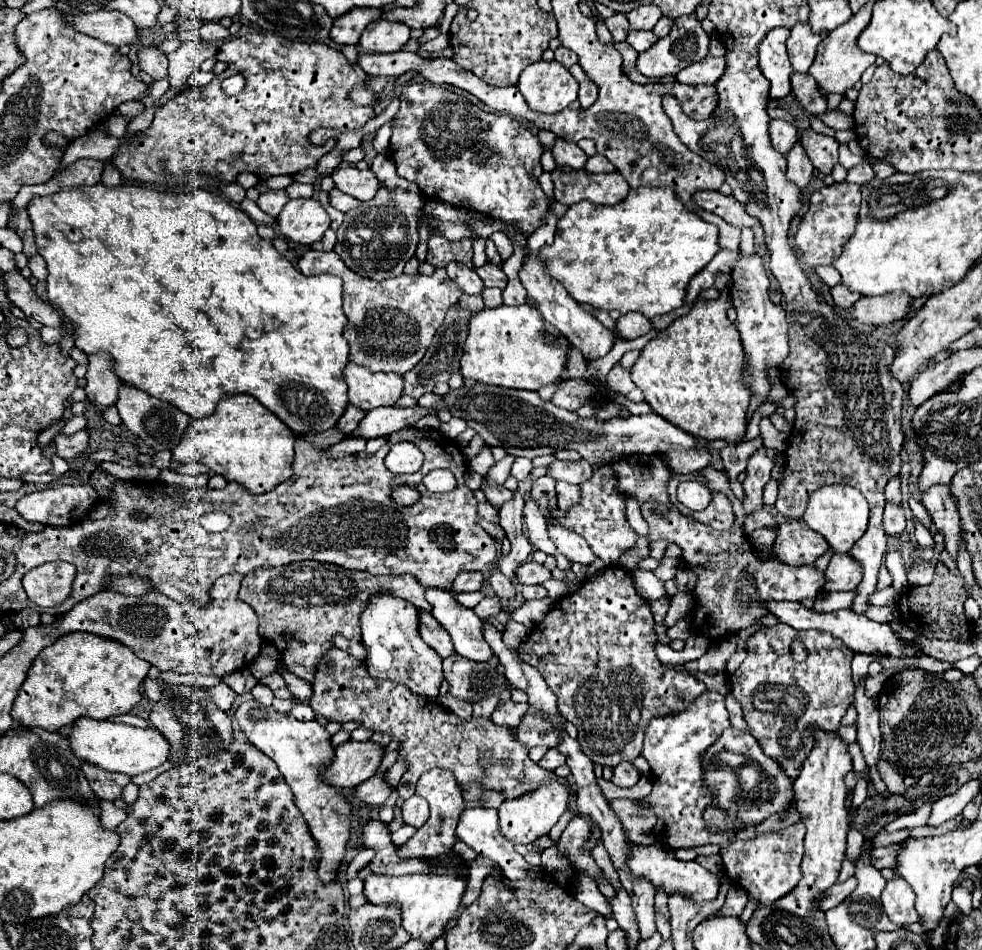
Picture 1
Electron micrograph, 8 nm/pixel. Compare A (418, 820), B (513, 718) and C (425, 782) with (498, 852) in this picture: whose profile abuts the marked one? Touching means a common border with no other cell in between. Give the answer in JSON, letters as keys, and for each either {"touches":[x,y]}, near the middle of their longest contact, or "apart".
{"A":"apart","B":"apart","C":{"touches":[457,823]}}

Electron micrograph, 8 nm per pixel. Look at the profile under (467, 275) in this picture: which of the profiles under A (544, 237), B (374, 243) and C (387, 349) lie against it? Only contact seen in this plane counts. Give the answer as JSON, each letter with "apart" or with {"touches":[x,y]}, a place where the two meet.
{"A":"apart","B":"apart","C":{"touches":[453,280]}}

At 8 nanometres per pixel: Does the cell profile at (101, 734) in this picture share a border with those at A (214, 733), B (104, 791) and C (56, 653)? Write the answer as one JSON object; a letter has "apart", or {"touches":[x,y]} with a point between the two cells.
{"A":{"touches":[165,739]},"B":{"touches":[105,769]},"C":{"touches":[90,717]}}

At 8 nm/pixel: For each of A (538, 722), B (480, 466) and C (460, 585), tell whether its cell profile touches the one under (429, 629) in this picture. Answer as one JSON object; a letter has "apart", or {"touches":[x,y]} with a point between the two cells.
{"A":"apart","B":"apart","C":"apart"}

